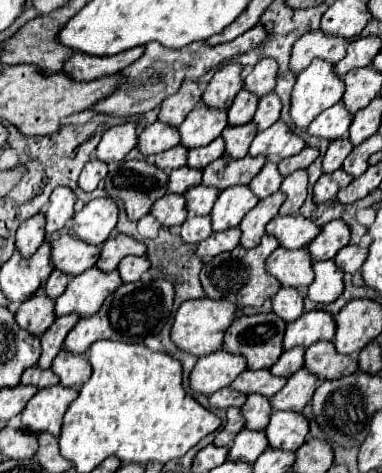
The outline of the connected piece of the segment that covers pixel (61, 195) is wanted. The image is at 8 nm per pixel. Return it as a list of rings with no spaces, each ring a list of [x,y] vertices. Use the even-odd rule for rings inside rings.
[[[59,186],[53,190],[49,198],[49,206],[45,210],[45,220],[47,220],[47,234],[53,234],[55,230],[63,228],[69,218],[73,218],[73,204],[75,204],[75,194],[73,190]]]

